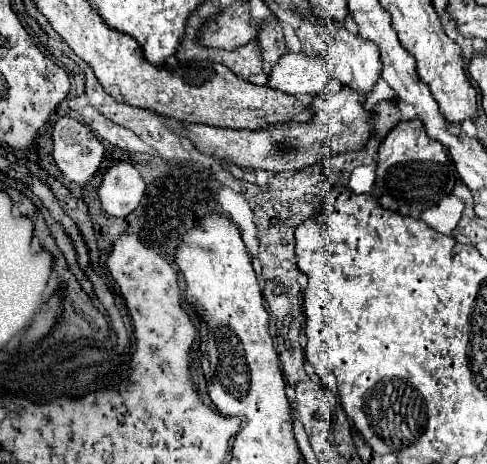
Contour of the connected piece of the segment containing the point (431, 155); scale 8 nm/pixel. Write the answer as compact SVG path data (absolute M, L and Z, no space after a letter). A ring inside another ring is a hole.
M420 118L402 120L388 132L378 150L376 182L382 194L388 194L396 200L400 214L420 216L420 212L434 206L444 194L452 192L456 182L456 170L452 174L452 168L454 164L448 158L446 148L426 134Z

